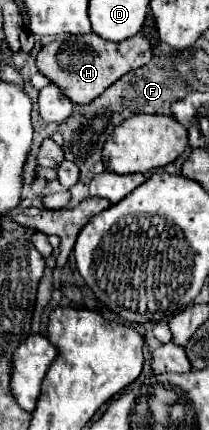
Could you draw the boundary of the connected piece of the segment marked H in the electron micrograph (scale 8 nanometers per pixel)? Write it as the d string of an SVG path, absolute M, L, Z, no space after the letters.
M88 33L70 35L66 41L54 41L50 45L44 45L36 57L36 65L38 71L46 75L54 85L58 85L72 103L90 103L122 75L150 63L150 59L152 45L142 35L134 35L122 43L112 43L96 33Z

